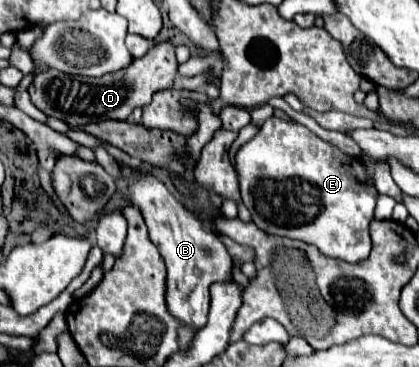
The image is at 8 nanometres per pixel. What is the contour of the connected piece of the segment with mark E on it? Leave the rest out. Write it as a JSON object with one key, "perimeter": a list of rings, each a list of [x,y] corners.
{"perimeter":[[[270,117],[254,139],[236,151],[236,171],[242,201],[252,213],[252,221],[262,231],[316,245],[324,255],[350,263],[364,261],[370,255],[370,223],[374,219],[378,191],[374,179],[368,177],[364,163],[356,157],[350,157],[336,145],[320,139],[298,121]]]}

